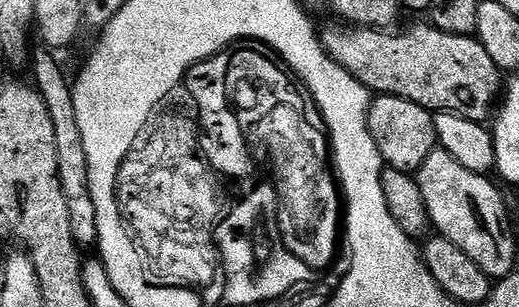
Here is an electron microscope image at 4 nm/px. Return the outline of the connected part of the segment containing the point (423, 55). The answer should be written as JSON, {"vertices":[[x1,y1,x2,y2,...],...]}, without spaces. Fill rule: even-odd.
{"vertices":[[415,24,404,32,396,31,394,34,374,28,339,27,343,28,331,28,327,33,325,31,322,33,323,49,333,63,339,64,357,82,365,85,368,92,417,102,417,106,428,108,432,114,451,112,466,120,480,122,492,119,493,109,501,92,501,84,499,88,501,69,495,65,493,58,489,58,485,46,479,43,478,39,472,36,453,36,448,32,442,32,438,26,431,25,430,28,427,24]]}

